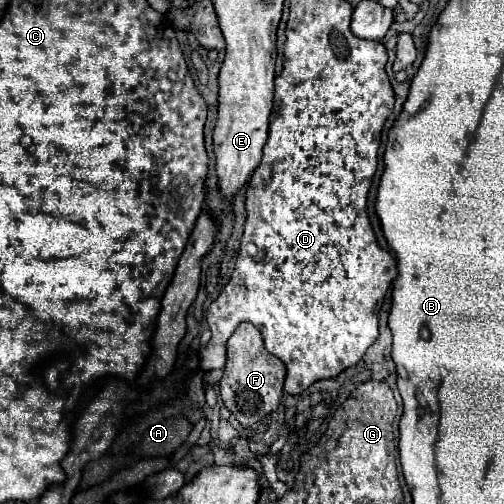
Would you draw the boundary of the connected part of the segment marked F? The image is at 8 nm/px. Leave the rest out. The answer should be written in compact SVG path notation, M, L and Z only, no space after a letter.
M251 322L239 324L239 328L227 342L227 364L219 384L225 408L243 426L259 424L267 414L277 410L283 398L283 382L285 382L285 364L265 350L261 332Z

